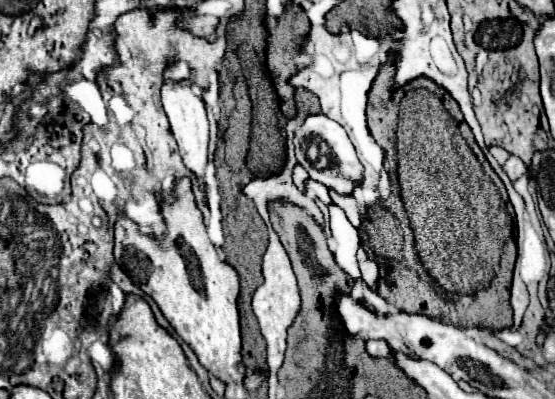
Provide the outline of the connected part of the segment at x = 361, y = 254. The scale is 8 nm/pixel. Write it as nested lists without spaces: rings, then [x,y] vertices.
[[[359,248],[359,252],[357,252],[357,260],[359,260],[359,268],[361,268],[363,280],[369,284],[371,290],[377,290],[377,278],[379,278],[379,266],[377,266],[377,262],[369,260],[363,248]]]

